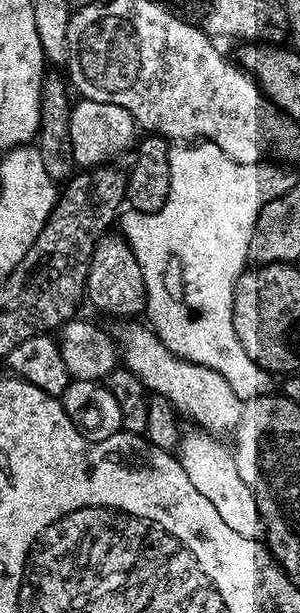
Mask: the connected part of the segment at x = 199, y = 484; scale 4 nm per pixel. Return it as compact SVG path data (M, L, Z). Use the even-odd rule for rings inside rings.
M189 430L180 437L179 459L183 470L187 470L187 478L195 485L195 490L215 506L219 518L235 530L235 534L243 534L243 538L261 540L263 536L263 525L261 515L253 501L253 495L244 482L239 478L239 470L235 466L232 447L222 442L218 437L210 436L208 432L200 430Z

